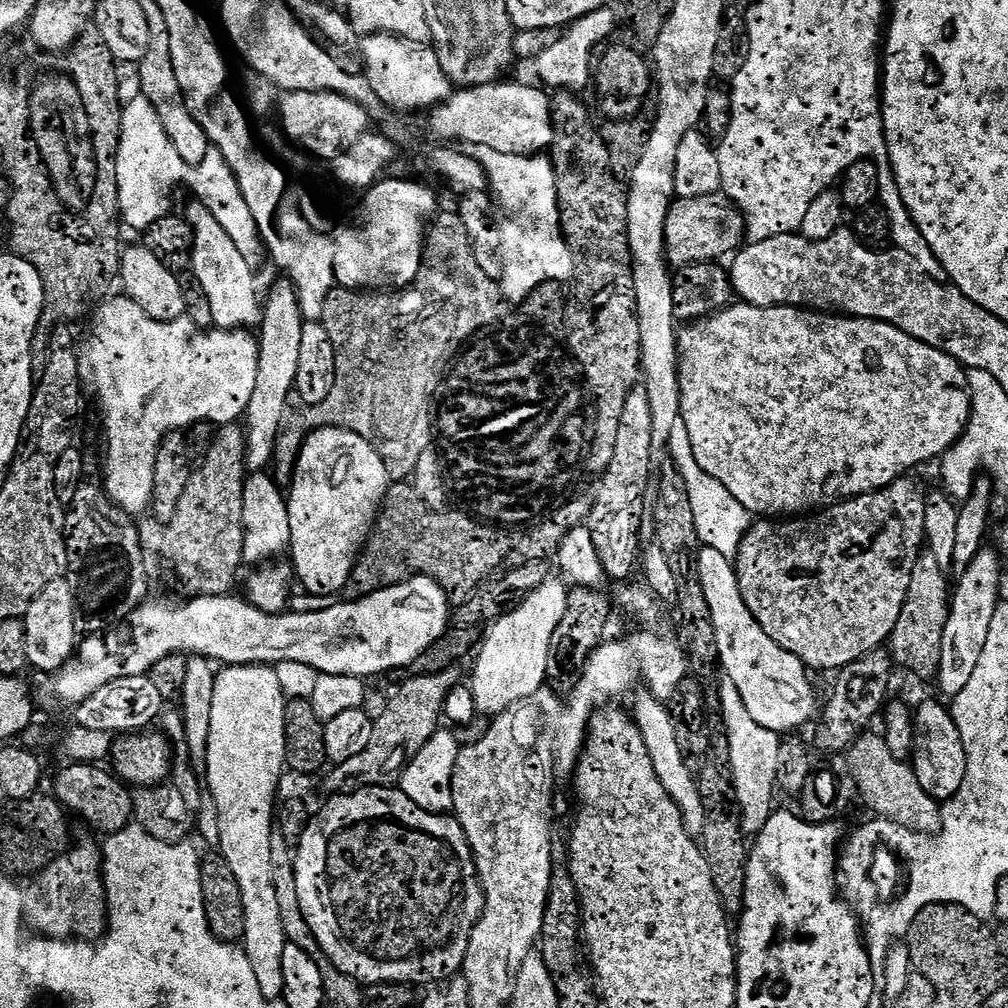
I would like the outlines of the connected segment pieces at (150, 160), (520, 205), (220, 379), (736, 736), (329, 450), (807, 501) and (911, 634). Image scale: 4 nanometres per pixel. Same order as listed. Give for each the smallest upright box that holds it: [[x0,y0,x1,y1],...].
[[116,94,264,271],[466,144,576,302],[82,295,260,513],[718,678,782,834],[287,428,388,596],[676,302,972,518],[890,551,950,681]]

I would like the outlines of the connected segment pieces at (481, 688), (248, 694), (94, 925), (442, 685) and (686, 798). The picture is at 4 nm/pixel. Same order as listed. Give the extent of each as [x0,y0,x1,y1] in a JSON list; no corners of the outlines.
[[470,578,570,717],[206,664,288,1000],[24,844,108,942],[323,665,462,795],[634,690,708,837]]

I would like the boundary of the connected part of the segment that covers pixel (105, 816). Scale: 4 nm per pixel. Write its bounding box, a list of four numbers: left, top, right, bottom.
[54,762,133,836]

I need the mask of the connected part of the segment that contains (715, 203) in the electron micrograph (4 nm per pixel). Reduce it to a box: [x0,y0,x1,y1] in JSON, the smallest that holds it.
[664,194,746,269]

